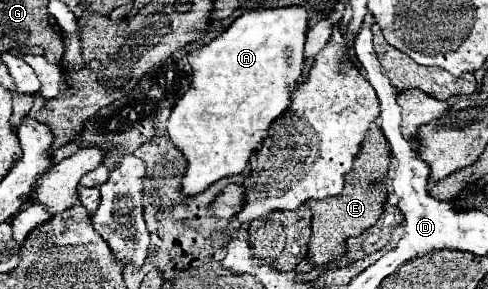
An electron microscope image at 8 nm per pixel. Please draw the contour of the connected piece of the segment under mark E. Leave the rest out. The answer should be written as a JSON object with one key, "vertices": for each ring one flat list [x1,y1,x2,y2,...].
{"vertices":[[373,125,373,129,369,129,369,137,365,137,365,145,361,145,357,161,353,161,353,169,345,175,345,189,337,197,331,199,327,197,325,201,309,201,313,221,307,259,311,261,313,267,325,265,335,257,341,257,345,253,347,237,361,235,377,221,383,209,383,201,387,197,387,167,389,167,389,143,379,125]]}

